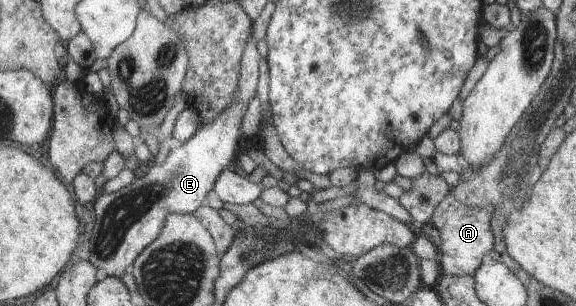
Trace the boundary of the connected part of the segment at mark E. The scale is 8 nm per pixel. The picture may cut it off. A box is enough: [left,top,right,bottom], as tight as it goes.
[87,35,262,279]

